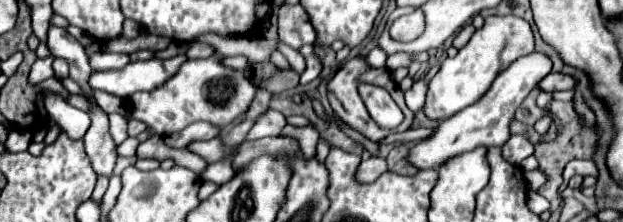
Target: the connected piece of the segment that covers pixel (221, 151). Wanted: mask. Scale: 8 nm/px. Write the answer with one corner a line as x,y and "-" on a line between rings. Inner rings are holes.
212,139
212,141
196,141
196,143
190,143
186,149
190,149
192,153
200,155
202,159
206,159
208,163
214,163
218,159
222,159
224,155
228,155
232,149
230,147
224,147
220,143
220,139

